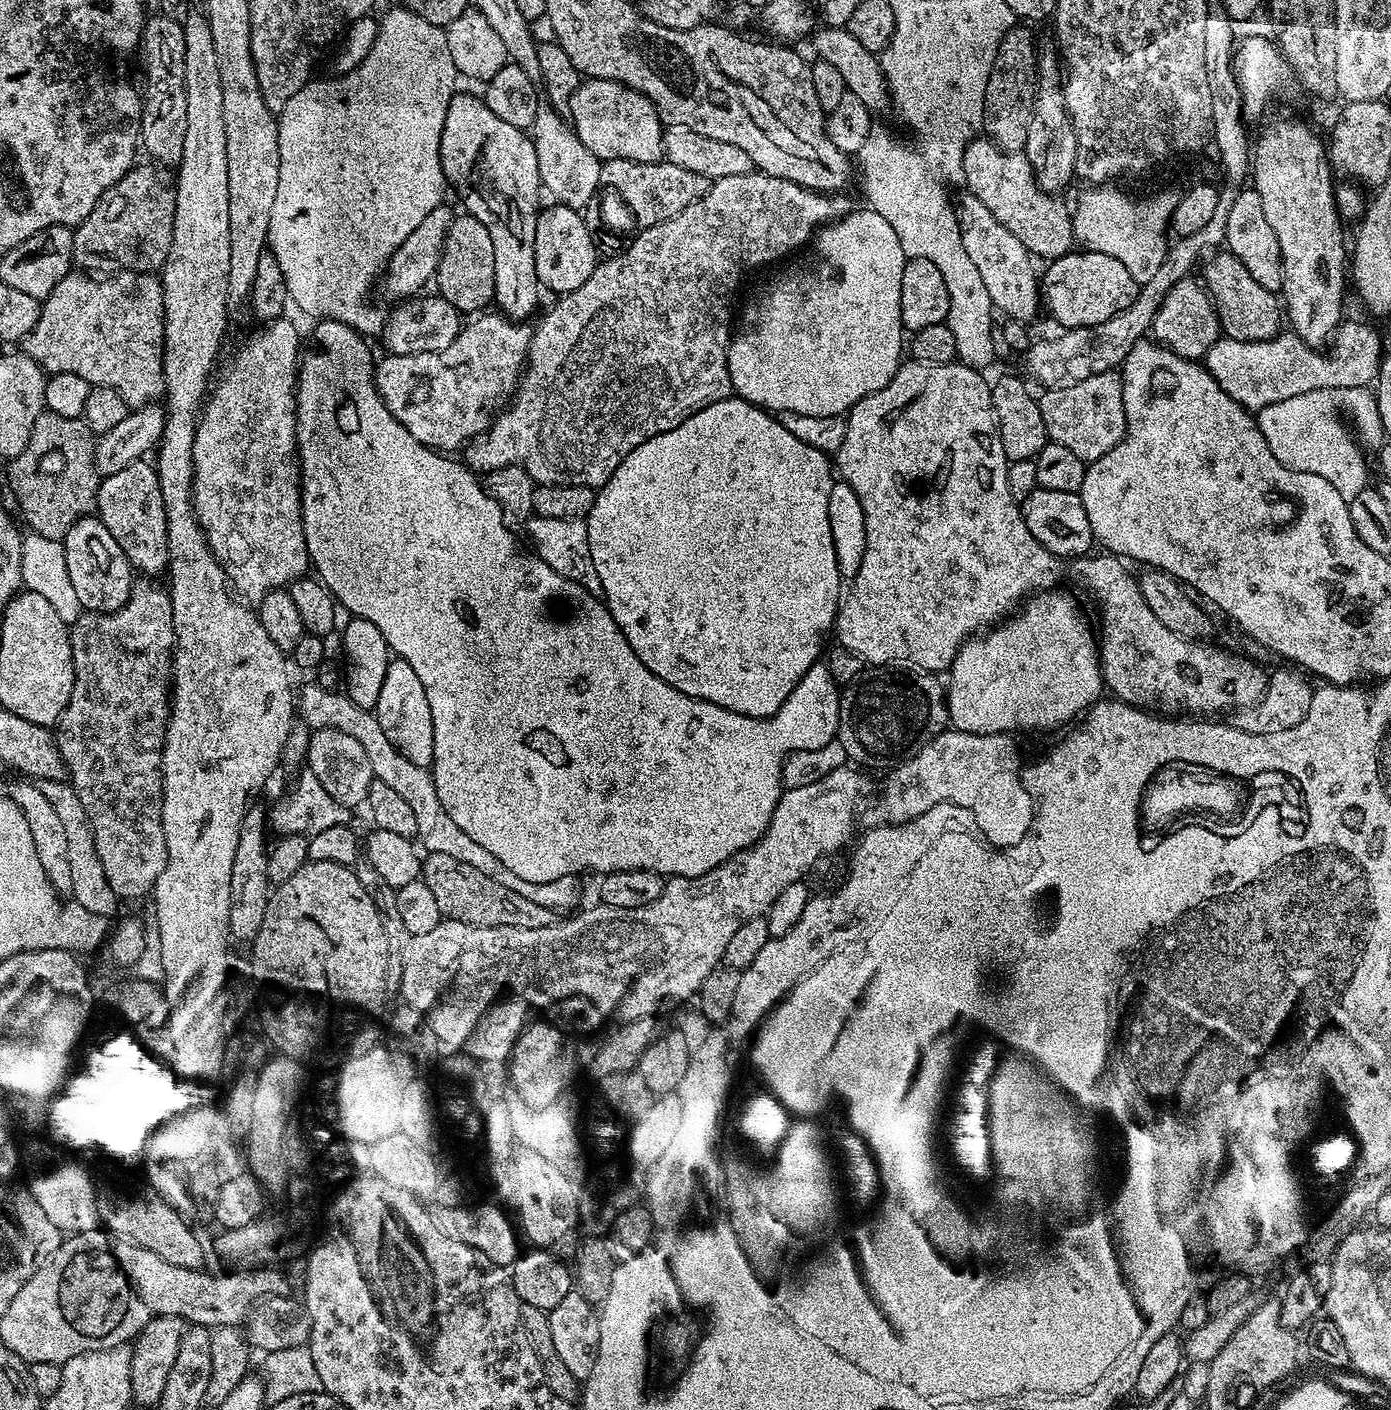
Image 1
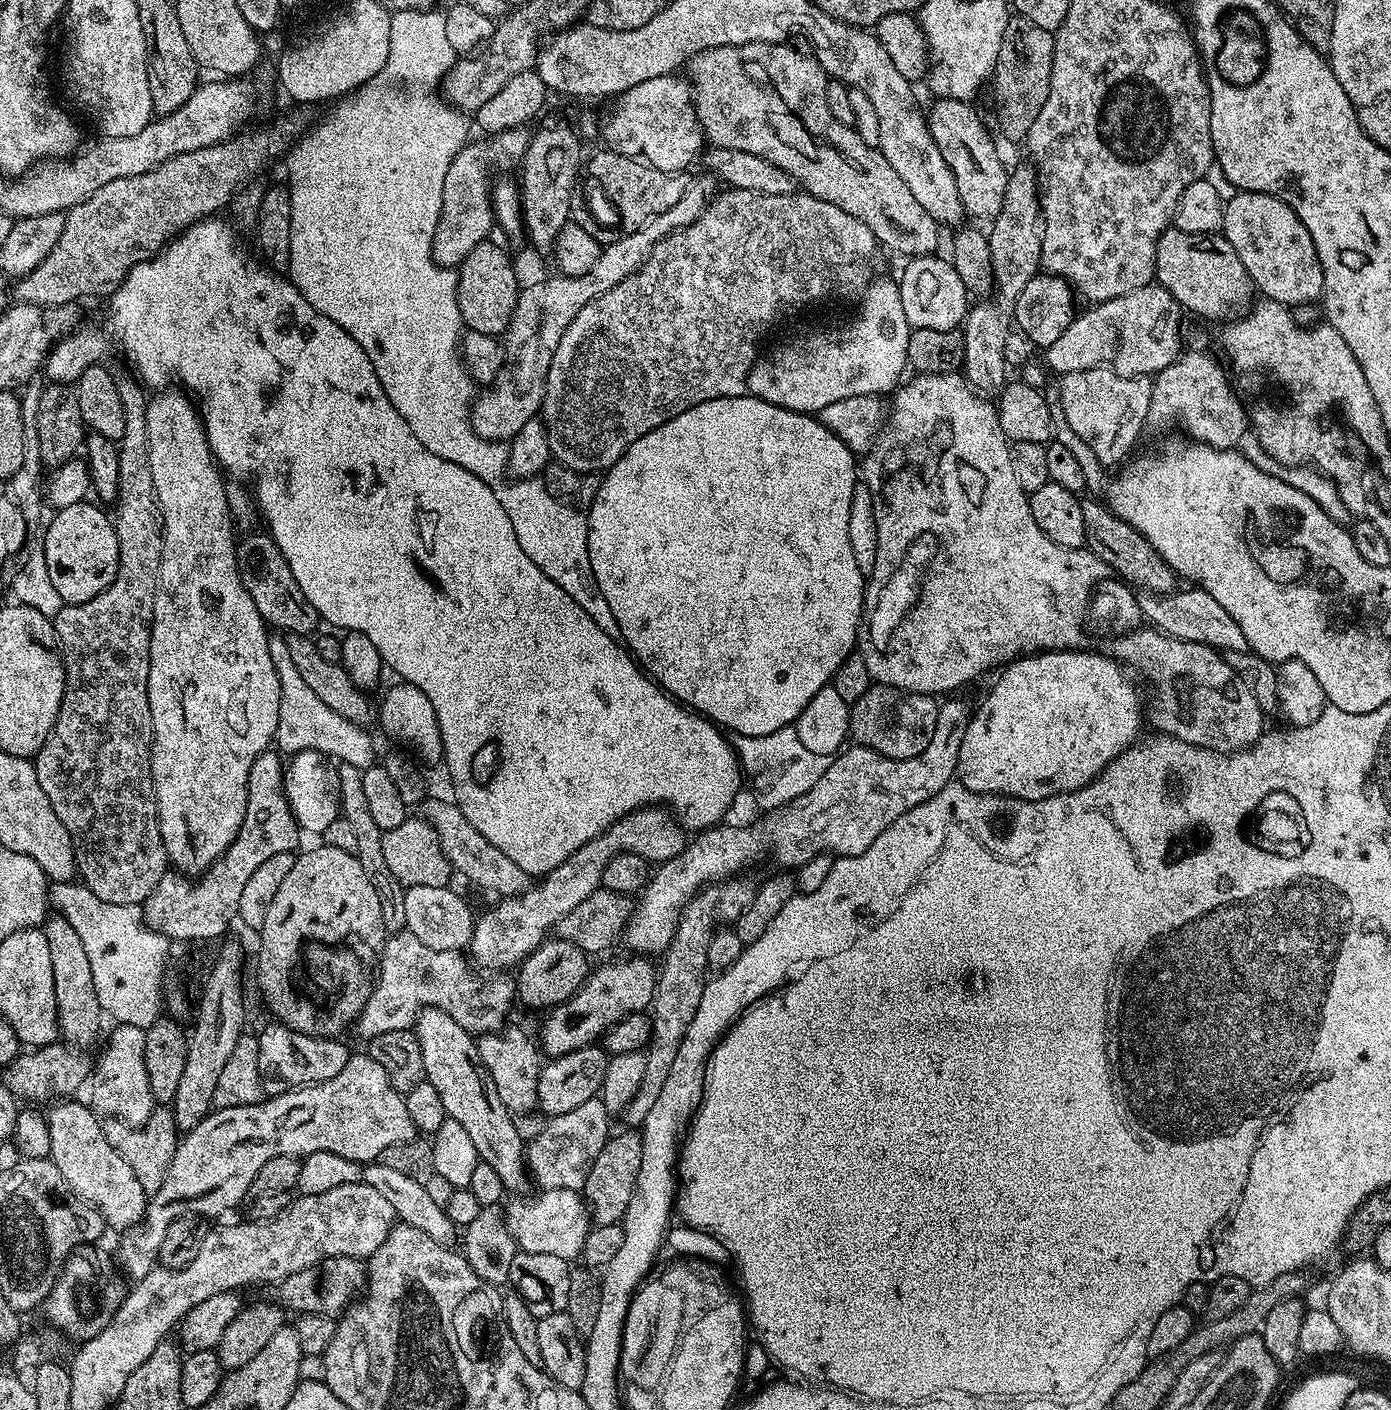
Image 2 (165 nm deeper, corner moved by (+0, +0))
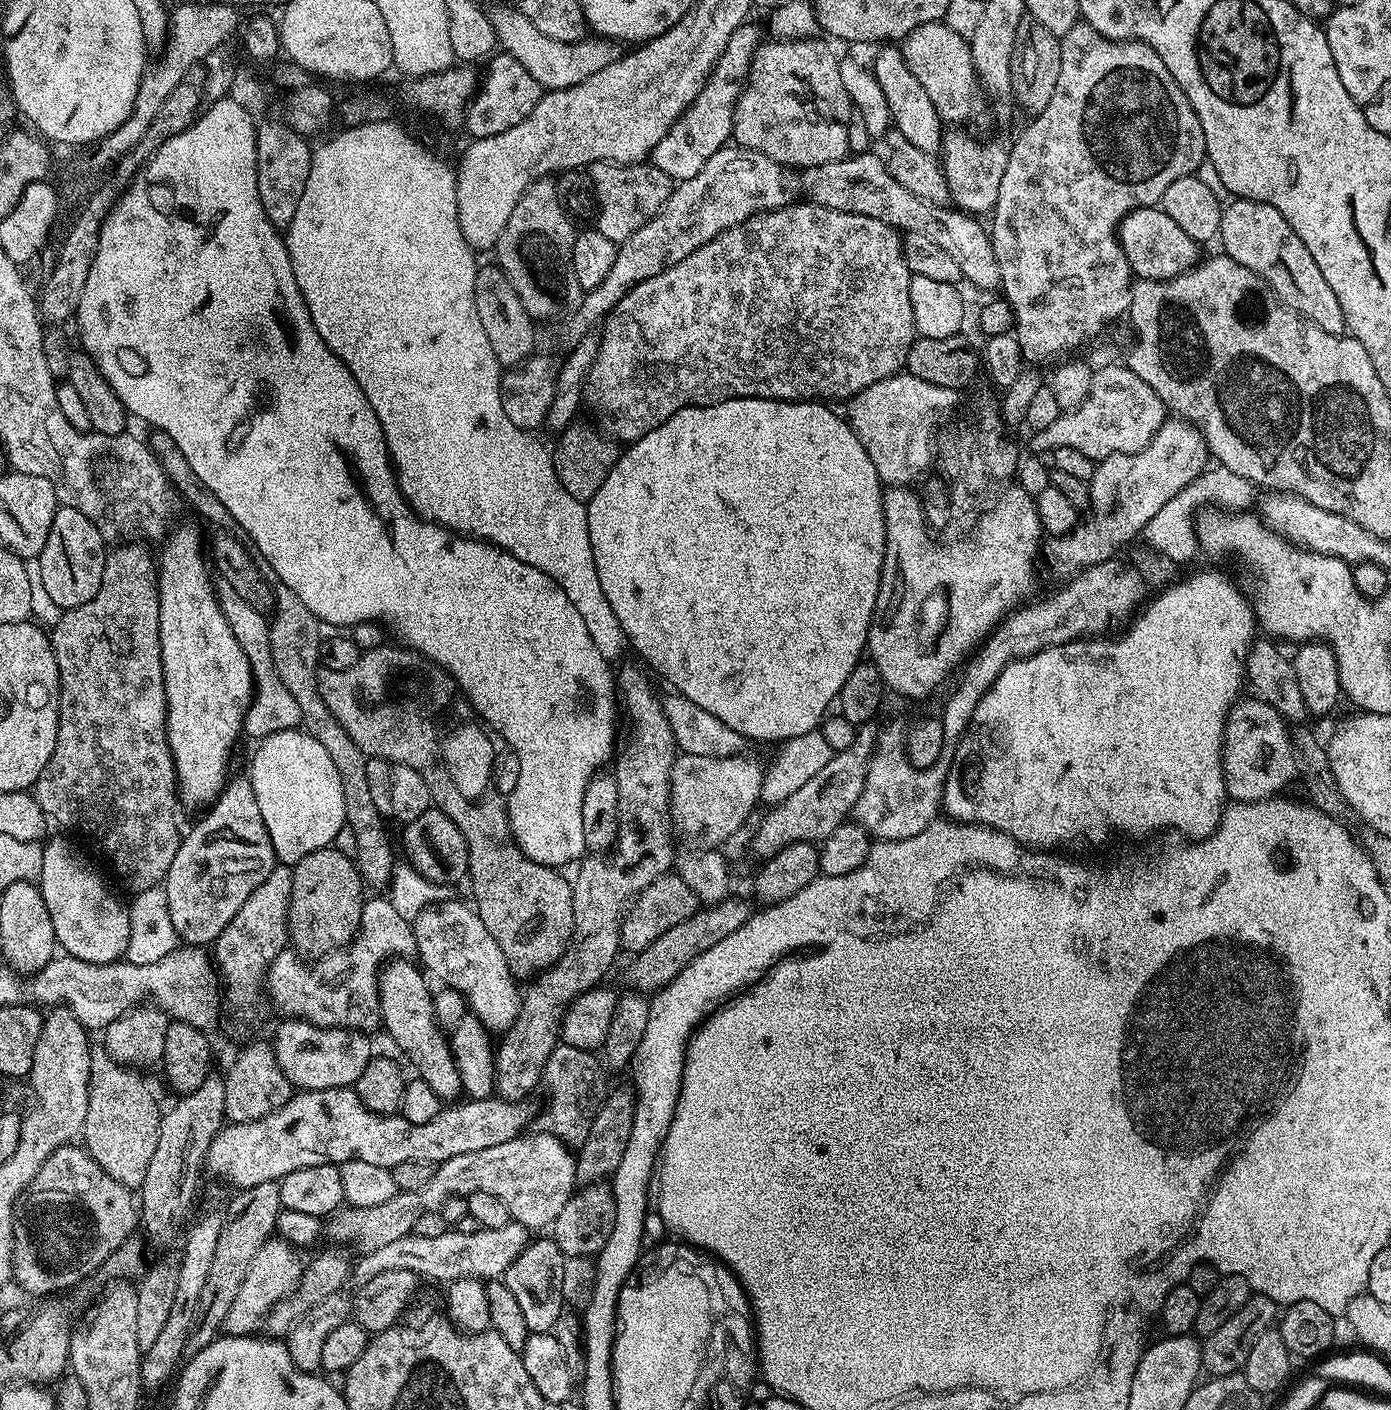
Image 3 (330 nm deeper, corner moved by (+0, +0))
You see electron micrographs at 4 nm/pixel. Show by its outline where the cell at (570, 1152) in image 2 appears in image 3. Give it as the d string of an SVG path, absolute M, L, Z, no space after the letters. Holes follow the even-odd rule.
M539 1130L533 1133L533 1136L518 1135L510 1142L502 1142L502 1146L489 1146L486 1150L474 1150L474 1154L458 1154L443 1160L422 1190L398 1190L390 1202L382 1202L379 1206L341 1207L327 1221L327 1239L329 1236L336 1246L353 1244L360 1254L373 1252L409 1235L414 1222L424 1212L437 1211L453 1197L466 1198L472 1192L485 1192L502 1198L512 1220L526 1229L547 1229L556 1221L562 1206L566 1206L577 1187L576 1157L573 1149L558 1137Z

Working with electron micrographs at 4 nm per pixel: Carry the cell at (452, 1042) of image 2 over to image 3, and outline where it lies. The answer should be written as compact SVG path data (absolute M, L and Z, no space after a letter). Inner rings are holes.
M389 959L376 977L380 999L380 1023L383 1031L388 1031L389 1038L408 1055L409 1062L416 1067L415 1075L425 1080L430 1090L440 1096L441 1101L452 1102L462 1092L458 1066L452 1057L452 1045L449 1037L436 1024L432 1009L434 992L433 989L428 989L428 984L424 981L425 973L408 960L411 959Z

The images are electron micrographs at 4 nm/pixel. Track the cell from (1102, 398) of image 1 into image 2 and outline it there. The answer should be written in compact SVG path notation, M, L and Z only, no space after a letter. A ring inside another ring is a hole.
M1099 366L1078 373L1066 373L1059 386L1062 408L1071 429L1094 450L1099 462L1105 466L1119 465L1135 446L1140 431L1145 431L1152 380L1146 376L1120 377L1109 367Z

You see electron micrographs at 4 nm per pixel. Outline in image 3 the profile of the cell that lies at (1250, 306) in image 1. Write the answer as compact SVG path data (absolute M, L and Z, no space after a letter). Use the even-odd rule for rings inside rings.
M1159 206L1127 212L1120 221L1118 235L1126 262L1130 262L1132 267L1133 277L1142 280L1169 280L1196 267L1202 256L1201 245L1190 238L1186 230L1180 229L1178 222L1174 222L1174 218L1170 218L1170 214L1166 214Z

